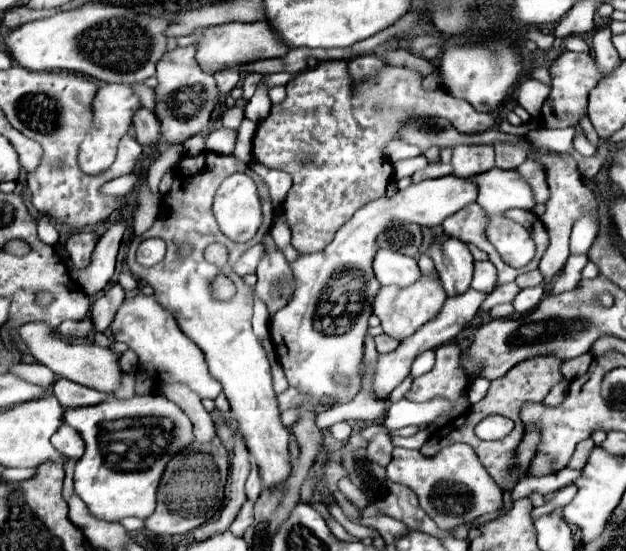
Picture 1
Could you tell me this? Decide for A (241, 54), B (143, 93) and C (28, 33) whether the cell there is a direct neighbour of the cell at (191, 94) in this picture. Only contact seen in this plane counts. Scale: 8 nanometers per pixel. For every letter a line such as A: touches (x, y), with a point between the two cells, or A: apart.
A: touches (199, 62)
B: touches (154, 99)
C: touches (158, 61)

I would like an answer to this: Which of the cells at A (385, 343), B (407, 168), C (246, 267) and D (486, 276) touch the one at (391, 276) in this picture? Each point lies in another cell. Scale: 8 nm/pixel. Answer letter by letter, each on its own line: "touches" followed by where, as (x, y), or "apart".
A: apart
B: apart
C: apart
D: apart

